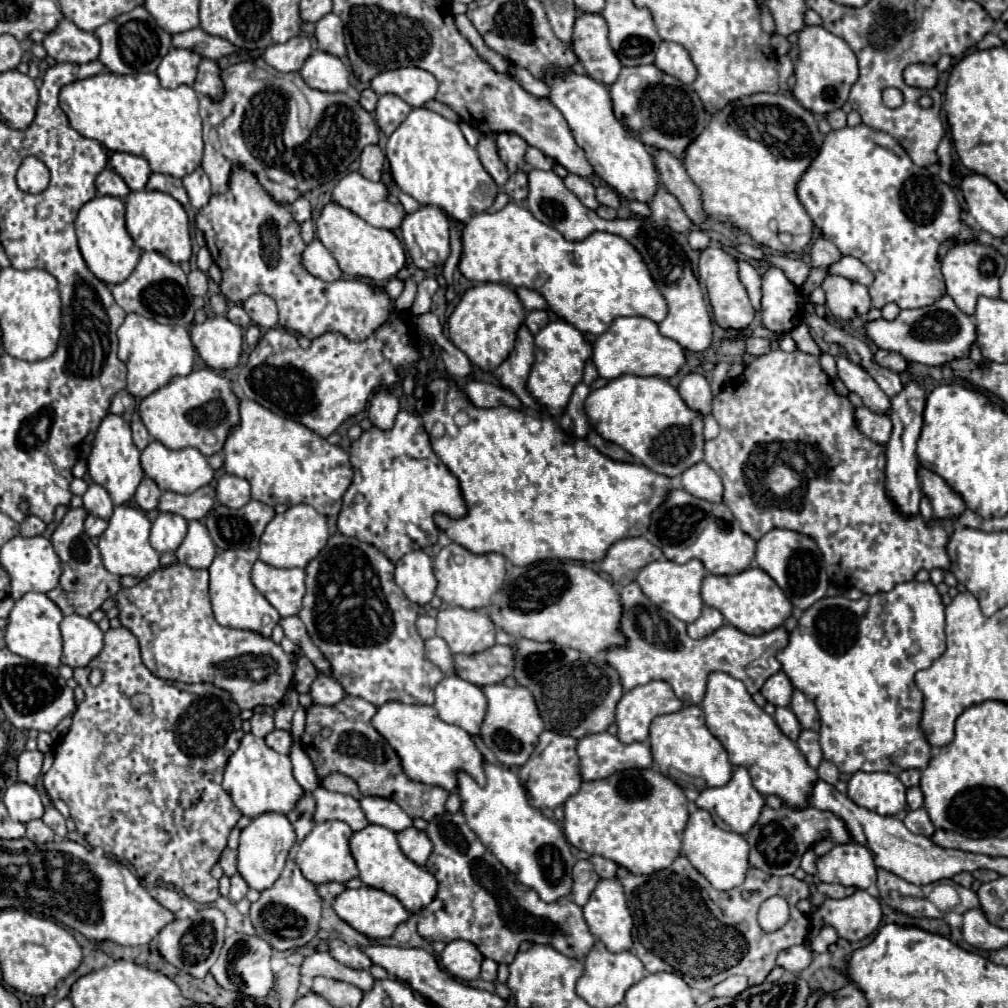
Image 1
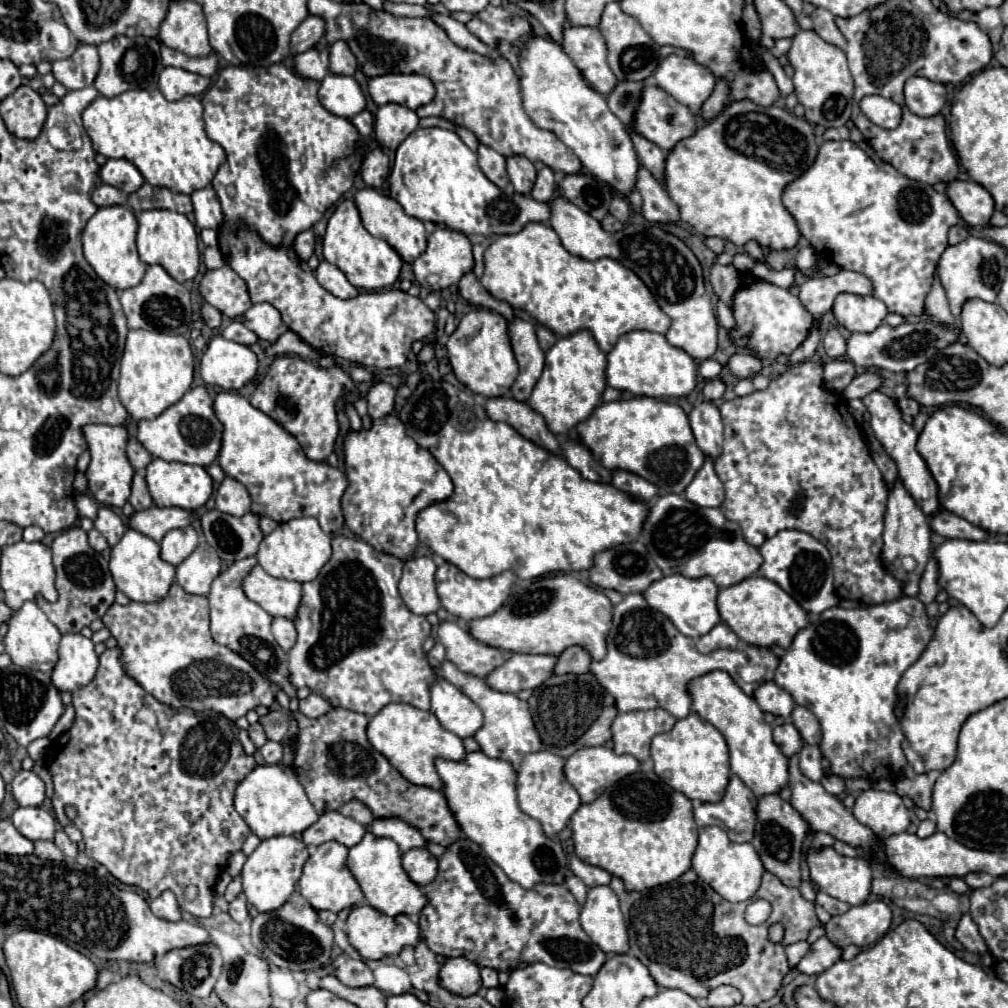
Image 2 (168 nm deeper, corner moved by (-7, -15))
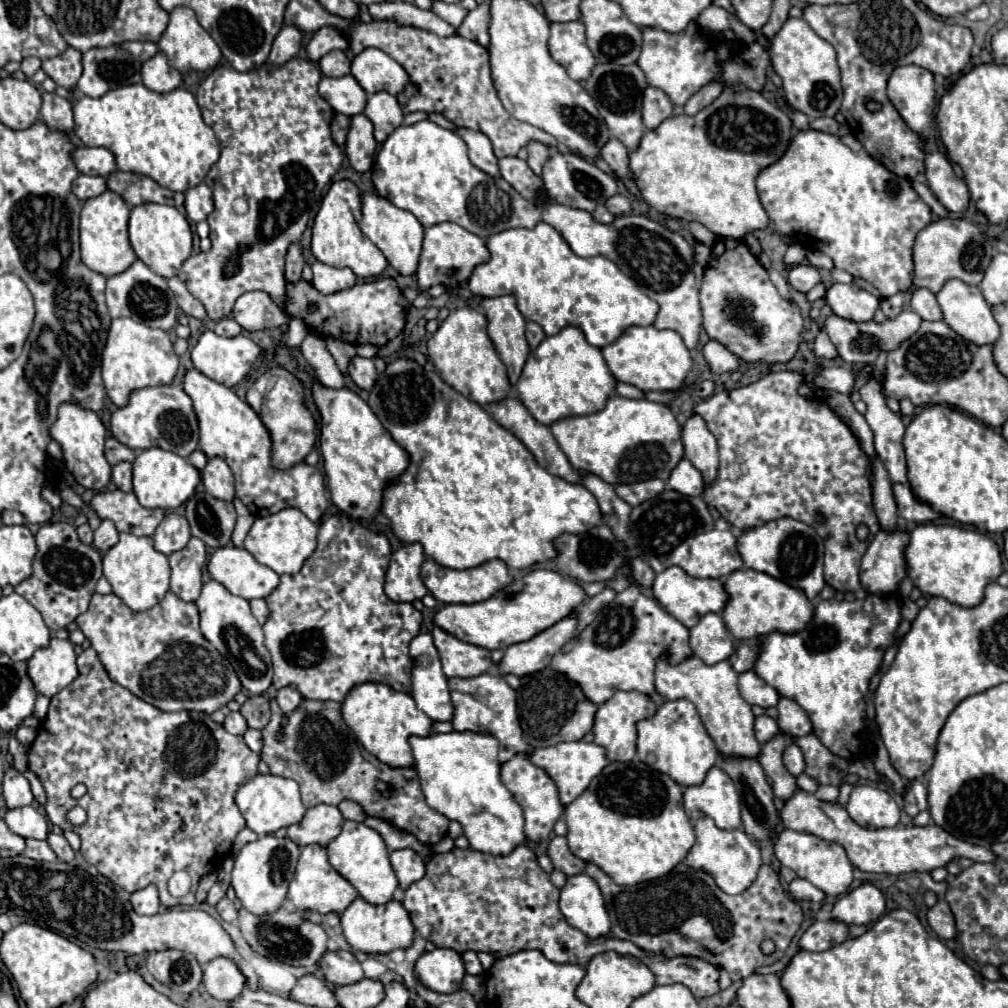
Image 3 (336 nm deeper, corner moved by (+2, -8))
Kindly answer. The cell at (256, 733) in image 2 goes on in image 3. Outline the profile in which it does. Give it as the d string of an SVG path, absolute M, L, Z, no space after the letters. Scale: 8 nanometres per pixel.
M231 712L227 718L225 718L225 730L229 732L229 734L245 734L247 730L249 730L249 726L247 726L247 720L243 718L243 714L241 712Z

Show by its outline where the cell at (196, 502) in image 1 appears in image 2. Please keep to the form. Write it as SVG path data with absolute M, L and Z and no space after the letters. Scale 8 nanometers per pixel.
M152 505L150 509L134 511L132 517L128 517L128 527L144 533L146 537L154 541L162 541L162 537L176 527L186 527L192 523L192 513L180 507L164 507L158 509Z

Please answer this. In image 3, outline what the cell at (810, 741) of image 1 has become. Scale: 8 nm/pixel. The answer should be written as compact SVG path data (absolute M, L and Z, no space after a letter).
M791 744L783 752L783 762L785 762L785 768L793 776L799 776L799 774L805 772L805 756L801 756L801 748L797 748L797 744Z

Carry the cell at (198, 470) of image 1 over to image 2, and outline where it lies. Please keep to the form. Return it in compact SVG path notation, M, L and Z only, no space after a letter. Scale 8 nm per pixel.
M152 459L146 467L146 485L150 489L152 501L156 507L180 507L194 511L202 507L208 497L212 495L212 477L206 473L200 465L188 465L188 463L168 463L164 459Z

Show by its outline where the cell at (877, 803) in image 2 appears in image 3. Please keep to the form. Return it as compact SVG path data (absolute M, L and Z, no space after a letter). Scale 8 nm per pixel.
M855 786L847 802L849 816L867 828L891 828L899 822L899 806L893 796L877 786Z

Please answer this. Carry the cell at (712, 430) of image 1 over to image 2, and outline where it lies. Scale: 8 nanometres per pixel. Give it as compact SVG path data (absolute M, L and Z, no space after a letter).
M709 457L694 475L692 483L686 487L684 497L700 507L720 507L724 499L724 487L714 471L713 460Z

